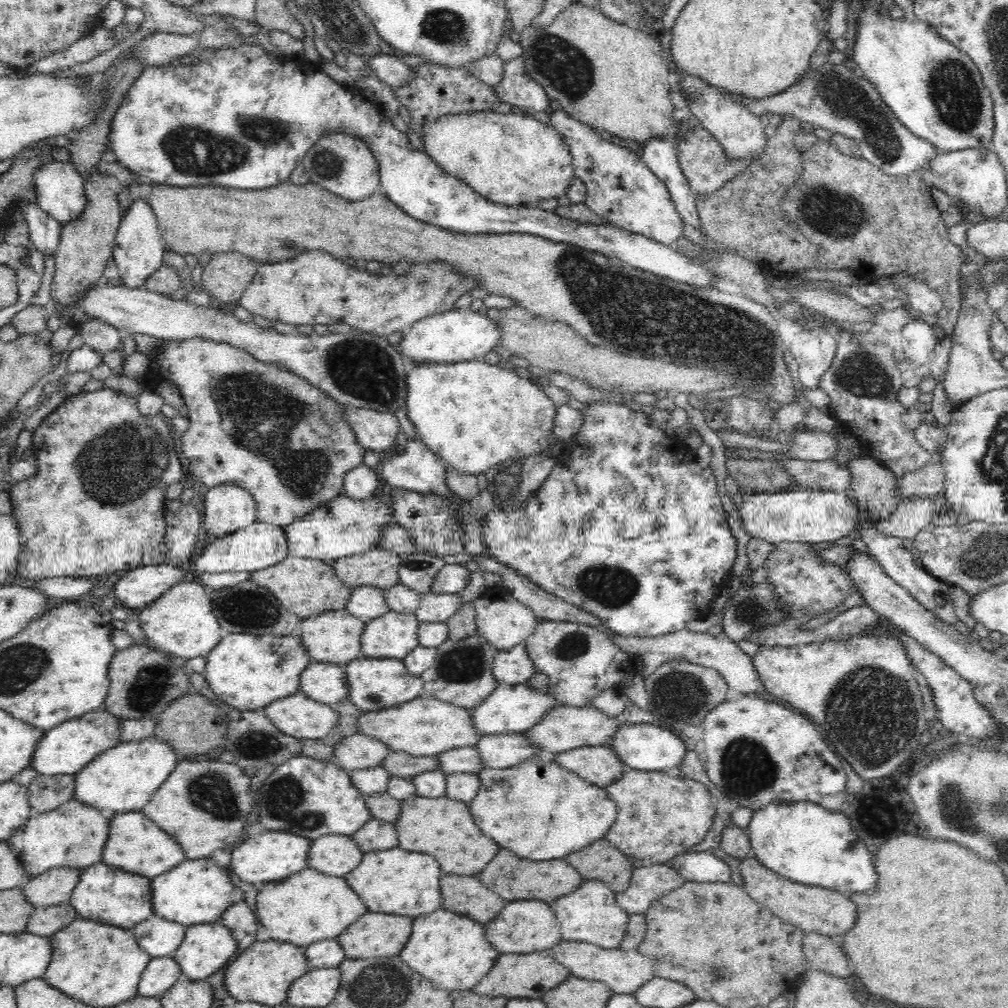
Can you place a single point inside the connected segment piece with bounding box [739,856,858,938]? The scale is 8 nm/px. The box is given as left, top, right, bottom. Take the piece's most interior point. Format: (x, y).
(814, 909)

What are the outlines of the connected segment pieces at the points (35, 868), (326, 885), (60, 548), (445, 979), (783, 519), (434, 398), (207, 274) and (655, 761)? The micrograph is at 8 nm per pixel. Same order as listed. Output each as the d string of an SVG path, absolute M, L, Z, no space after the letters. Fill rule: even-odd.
M72 799L52 810L37 812L9 842L21 854L32 876L54 866L89 867L102 860L114 815L108 818L98 807Z
M308 866L283 880L268 881L261 885L256 916L270 930L272 939L308 947L314 942L337 939L370 911L356 892L346 877L324 874Z
M103 387L96 391L81 391L69 396L56 410L40 421L31 433L33 450L37 457L38 471L30 478L14 482L9 489L9 498L13 504L13 518L18 522L21 534L21 554L19 555L18 579L20 581L35 582L52 577L104 576L118 570L133 571L145 566L164 564L166 521L166 494L171 484L178 483L183 478L180 455L176 452L176 433L162 413L142 414L139 397L118 392L112 388Z
M440 907L428 916L416 918L414 938L410 938L399 956L408 967L424 974L438 988L472 990L494 968L500 952L486 940L486 932L480 922Z
M799 488L780 494L742 494L735 504L741 512L742 527L752 537L768 542L834 542L844 536L851 536L860 523L863 510L850 500L844 491L822 491Z
M406 359L405 406L414 424L417 439L440 458L446 466L462 474L486 473L498 464L506 464L532 452L552 451L560 455L566 444L552 447L550 430L554 402L530 378L518 376L512 369L489 364L484 359L464 362L432 362L429 359Z
M241 253L218 254L212 256L211 261L203 269L202 290L208 294L219 306L231 308L231 304L241 299L248 285L254 280L261 264L248 259Z
M628 722L621 728L621 733L617 734L616 740L610 746L621 755L621 759L632 769L663 772L668 768L680 768L685 761L688 754L685 740L673 734L670 730L654 726L652 723L630 725Z

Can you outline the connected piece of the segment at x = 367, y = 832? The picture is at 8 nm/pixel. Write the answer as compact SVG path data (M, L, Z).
M370 819L362 829L353 834L353 839L366 853L400 847L399 832L392 822Z

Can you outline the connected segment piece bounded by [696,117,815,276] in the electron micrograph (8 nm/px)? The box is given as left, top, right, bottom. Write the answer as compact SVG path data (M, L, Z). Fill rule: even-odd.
M786 117L776 134L769 137L765 156L759 163L745 166L717 193L696 203L707 238L735 249L739 257L756 262L772 276L787 276L790 271L811 268L815 258L814 247L782 221L778 208L778 200L798 176L798 170L802 170L801 153L795 147L795 136L803 130L800 124Z

